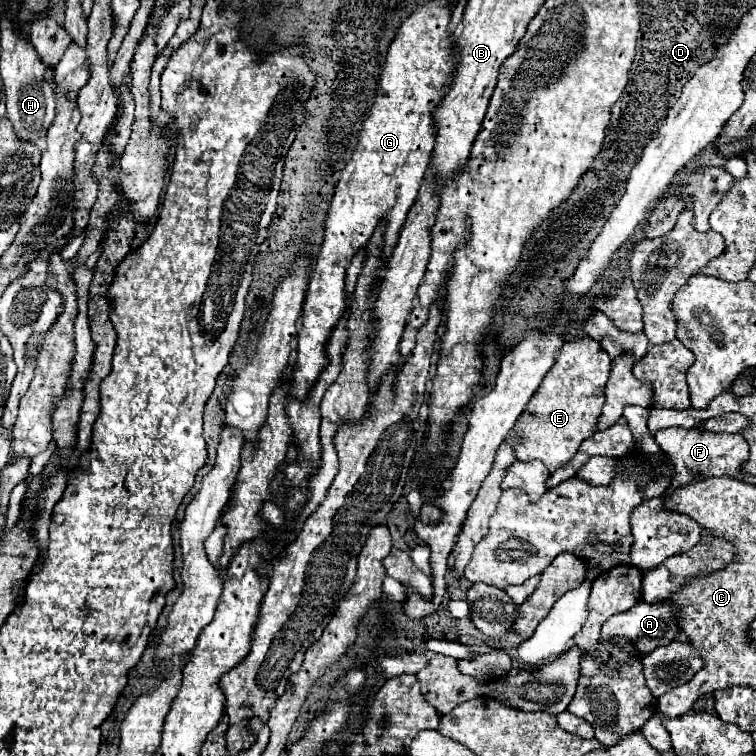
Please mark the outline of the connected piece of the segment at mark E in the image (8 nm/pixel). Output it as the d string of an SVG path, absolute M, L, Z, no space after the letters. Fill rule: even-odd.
M581 338L565 342L559 350L553 368L543 378L537 392L531 396L525 412L517 420L515 428L505 436L517 452L517 460L539 460L549 472L555 472L567 464L581 442L597 432L597 418L605 402L605 384L611 371L610 357L599 340ZM513 432L521 432L517 438Z

